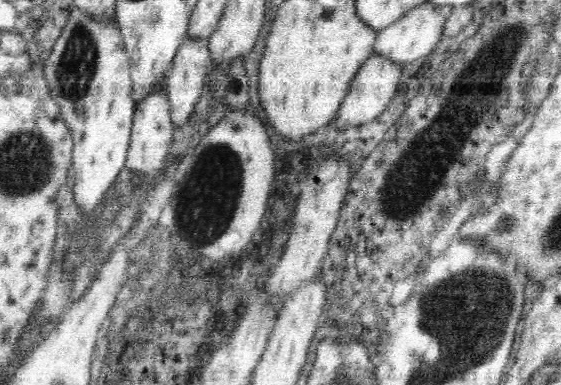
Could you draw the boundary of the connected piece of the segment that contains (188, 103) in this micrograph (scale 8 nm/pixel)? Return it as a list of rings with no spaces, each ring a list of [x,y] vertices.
[[[189,40],[181,45],[176,52],[171,68],[166,70],[165,87],[167,88],[168,99],[170,102],[170,114],[174,126],[182,126],[194,112],[194,107],[198,104],[202,94],[202,84],[212,68],[211,54],[209,53],[208,40]]]

